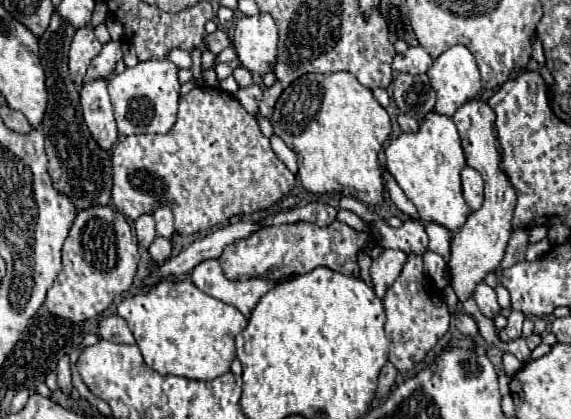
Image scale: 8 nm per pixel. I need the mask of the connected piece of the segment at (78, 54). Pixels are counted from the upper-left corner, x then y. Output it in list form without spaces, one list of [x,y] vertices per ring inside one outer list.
[[[82,27],[74,33],[68,53],[68,67],[70,67],[70,77],[78,87],[82,85],[88,63],[100,53],[100,47],[102,43],[94,37],[94,31],[90,27]]]

